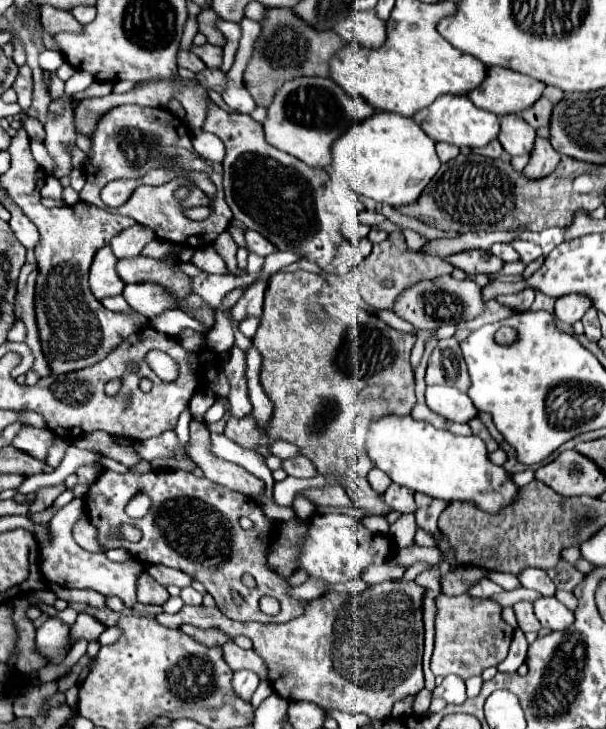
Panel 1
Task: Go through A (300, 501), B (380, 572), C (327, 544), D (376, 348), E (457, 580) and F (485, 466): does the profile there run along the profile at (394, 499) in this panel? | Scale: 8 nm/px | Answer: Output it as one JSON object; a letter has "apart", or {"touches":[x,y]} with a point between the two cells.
{"A":"apart","B":"apart","C":"apart","D":{"touches":[386,502]},"E":"apart","F":{"touches":[404,486]}}

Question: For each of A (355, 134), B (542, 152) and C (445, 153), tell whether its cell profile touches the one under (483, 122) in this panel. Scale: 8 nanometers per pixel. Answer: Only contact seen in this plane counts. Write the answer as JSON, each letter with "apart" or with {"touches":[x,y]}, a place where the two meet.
{"A":{"touches":[425,132]},"B":"apart","C":{"touches":[449,144]}}

